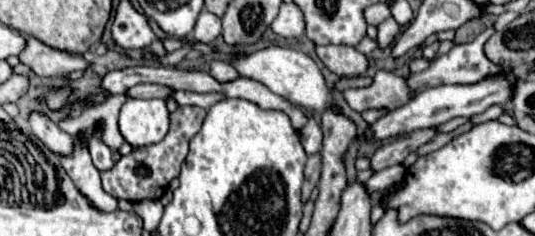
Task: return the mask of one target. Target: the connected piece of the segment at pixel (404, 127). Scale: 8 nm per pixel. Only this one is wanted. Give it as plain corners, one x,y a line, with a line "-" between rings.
503,69
497,75
489,75
481,79
479,83
471,85
439,85
439,87
429,87
419,91
409,103
389,111
383,115
377,123
369,127
367,139
389,139
389,137
399,137
403,133
411,133
417,129
425,127
435,127
441,125
453,117
473,117
477,113
483,113
491,105
507,105
513,99
513,87
517,83
517,73
513,69

